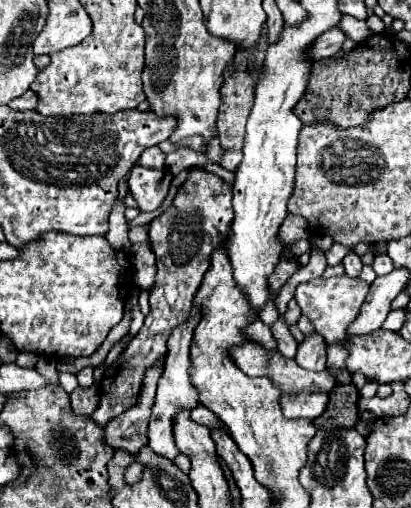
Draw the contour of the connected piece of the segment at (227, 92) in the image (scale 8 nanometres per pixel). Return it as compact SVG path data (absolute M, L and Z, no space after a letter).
M234 72L220 88L222 104L218 110L218 138L224 150L242 150L244 126L254 104L254 80L248 72Z

